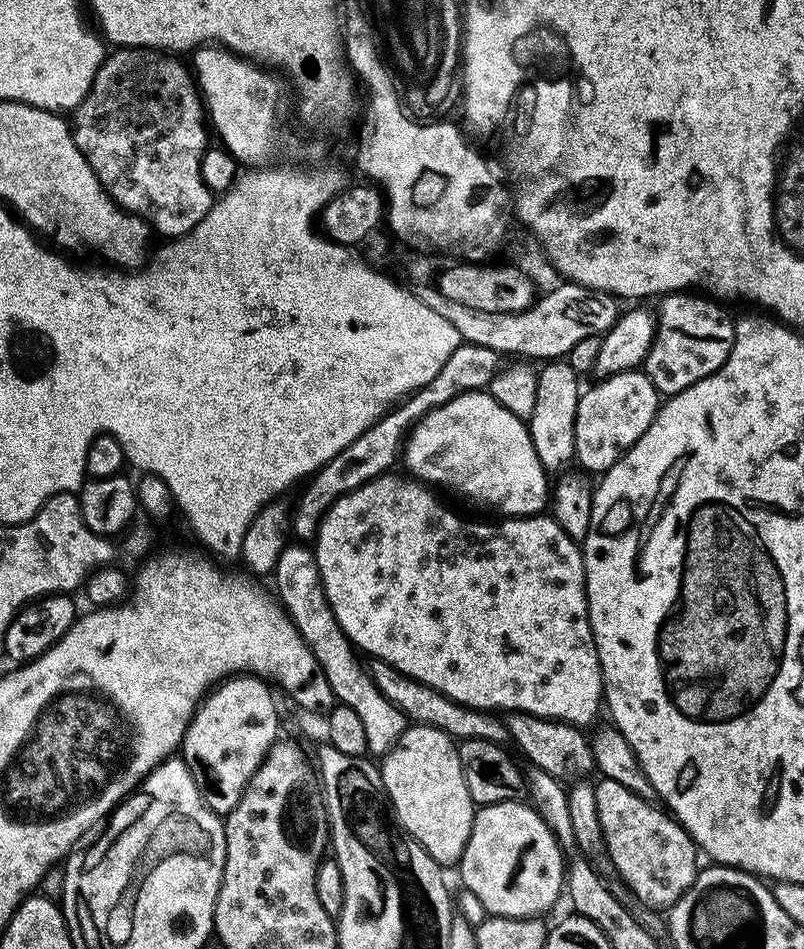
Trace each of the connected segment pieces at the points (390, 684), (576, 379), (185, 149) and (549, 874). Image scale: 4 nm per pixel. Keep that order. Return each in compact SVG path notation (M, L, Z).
M373 659L371 663L367 665L367 669L372 675L372 681L378 686L378 690L391 704L398 706L398 710L403 712L412 724L434 726L457 742L462 740L489 740L505 746L512 744L512 735L507 723L499 715L479 712L476 708L463 708L458 702L446 698L437 688L426 686L422 682L394 670L394 666L390 666L386 662Z
M567 359L549 360L537 371L538 395L534 401L534 414L526 421L528 433L540 464L549 473L555 474L559 468L567 469L576 454L576 411L582 395L581 377L568 365Z
M116 48L113 53L113 56L112 53L105 55L98 74L94 74L94 82L90 86L86 98L82 98L82 102L78 105L74 115L71 117L70 127L72 137L78 146L78 150L82 150L86 162L90 162L90 170L94 170L98 182L102 182L105 190L111 194L113 200L125 212L131 212L134 216L142 217L142 219L152 224L157 231L163 232L165 237L174 238L174 236L184 236L187 232L194 231L200 223L203 225L214 211L214 194L208 189L202 176L202 160L205 152L210 147L210 141L208 141L210 124L206 119L206 109L200 90L196 86L196 77L190 71L189 65L185 61L184 64L180 61L183 59L177 58L175 55L167 52L158 52L151 48Z
M520 800L485 804L476 808L470 838L466 842L459 867L465 868L468 888L476 895L477 902L485 908L485 913L488 916L505 916L511 920L543 917L543 912L550 911L562 900L562 889L566 884L566 856L560 843L542 817L532 809L532 805Z

